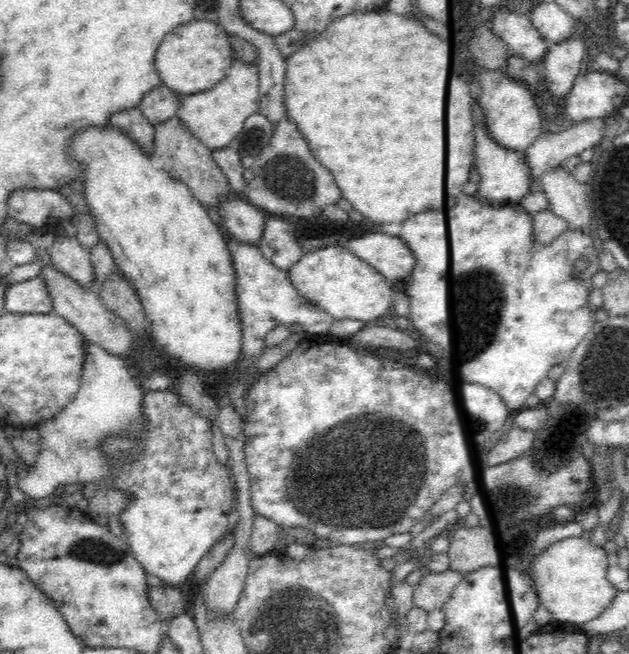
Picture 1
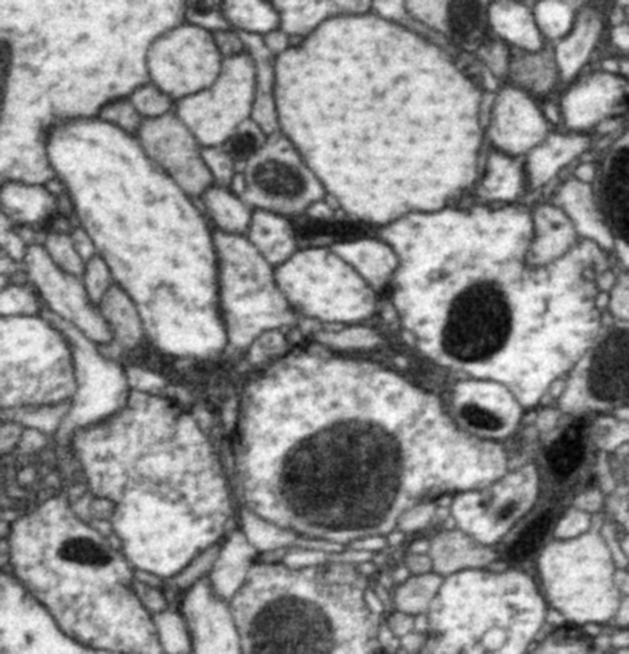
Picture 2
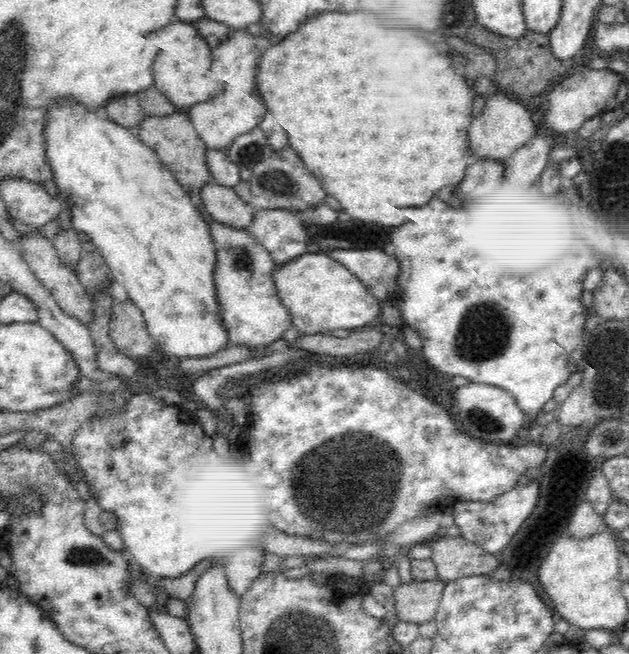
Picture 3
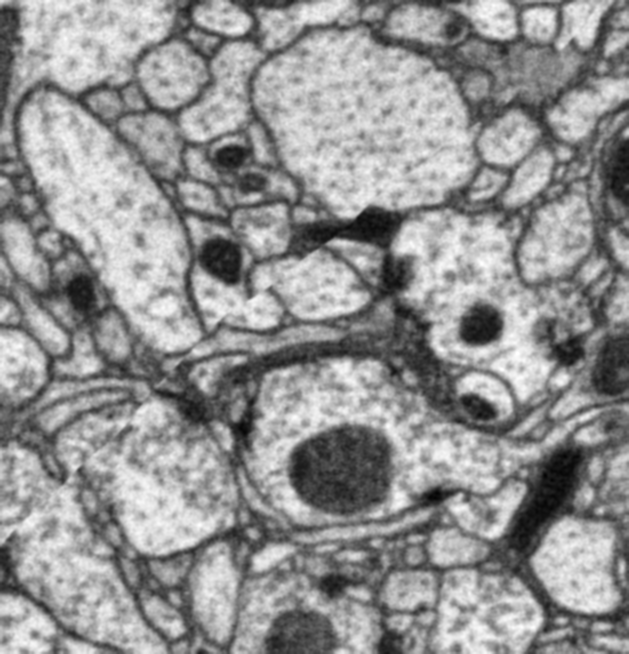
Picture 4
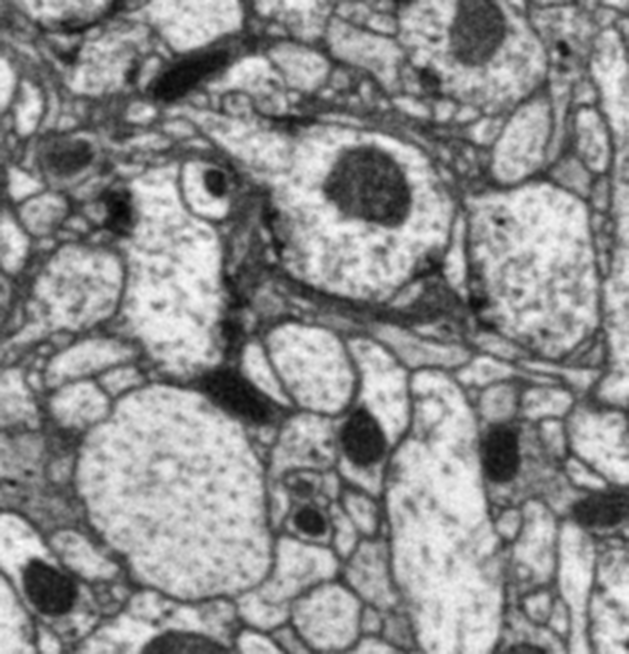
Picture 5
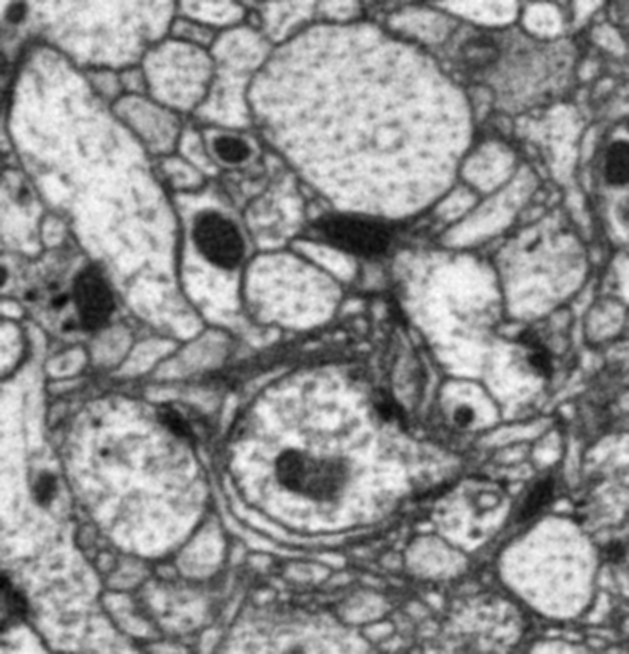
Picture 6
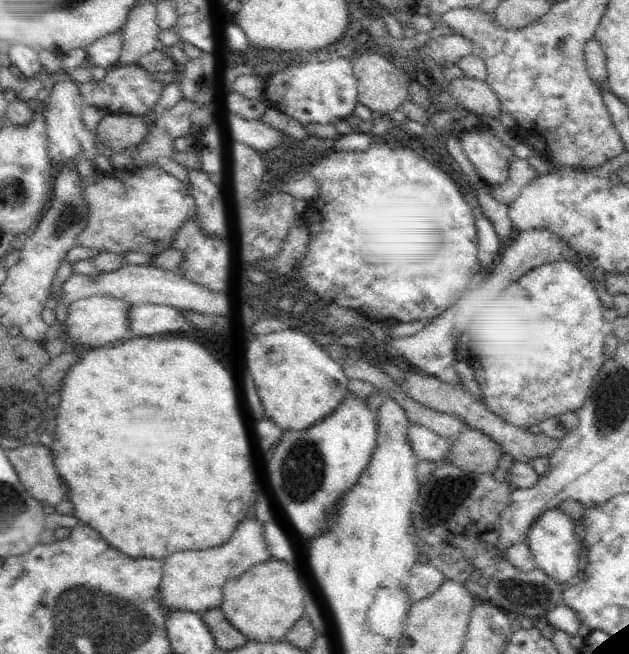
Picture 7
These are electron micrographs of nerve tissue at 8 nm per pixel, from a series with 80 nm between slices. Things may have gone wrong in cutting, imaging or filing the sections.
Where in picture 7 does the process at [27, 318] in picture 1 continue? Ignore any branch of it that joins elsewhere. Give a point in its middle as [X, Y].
[554, 544]

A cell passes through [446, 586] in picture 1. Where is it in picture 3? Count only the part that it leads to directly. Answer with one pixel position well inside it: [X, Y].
[419, 602]

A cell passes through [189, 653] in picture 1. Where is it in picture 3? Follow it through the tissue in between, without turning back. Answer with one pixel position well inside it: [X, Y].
[180, 640]

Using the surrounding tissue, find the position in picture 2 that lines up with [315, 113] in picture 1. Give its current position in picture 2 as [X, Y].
[307, 114]

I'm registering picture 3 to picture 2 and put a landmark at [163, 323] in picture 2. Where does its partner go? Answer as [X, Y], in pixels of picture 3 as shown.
[172, 329]

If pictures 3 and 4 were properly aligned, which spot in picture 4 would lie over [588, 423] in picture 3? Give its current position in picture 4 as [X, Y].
[587, 410]

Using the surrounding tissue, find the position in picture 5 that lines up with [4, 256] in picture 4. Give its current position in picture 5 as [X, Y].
[554, 527]

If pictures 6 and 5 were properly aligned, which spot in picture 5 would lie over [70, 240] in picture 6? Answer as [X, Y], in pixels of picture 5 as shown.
[498, 511]

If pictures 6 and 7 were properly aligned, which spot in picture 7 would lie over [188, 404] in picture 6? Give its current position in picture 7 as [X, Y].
[448, 359]

